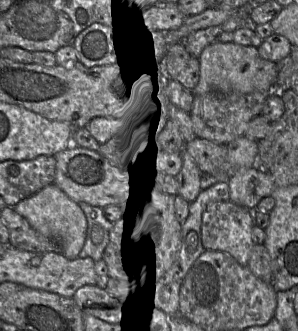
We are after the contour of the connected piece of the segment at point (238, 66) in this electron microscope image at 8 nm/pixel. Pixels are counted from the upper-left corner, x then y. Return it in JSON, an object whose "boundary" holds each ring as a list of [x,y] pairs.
{"boundary":[[[214,42],[204,48],[199,58],[200,75],[193,96],[207,93],[275,93],[277,64],[262,58],[254,47],[231,43]]]}

